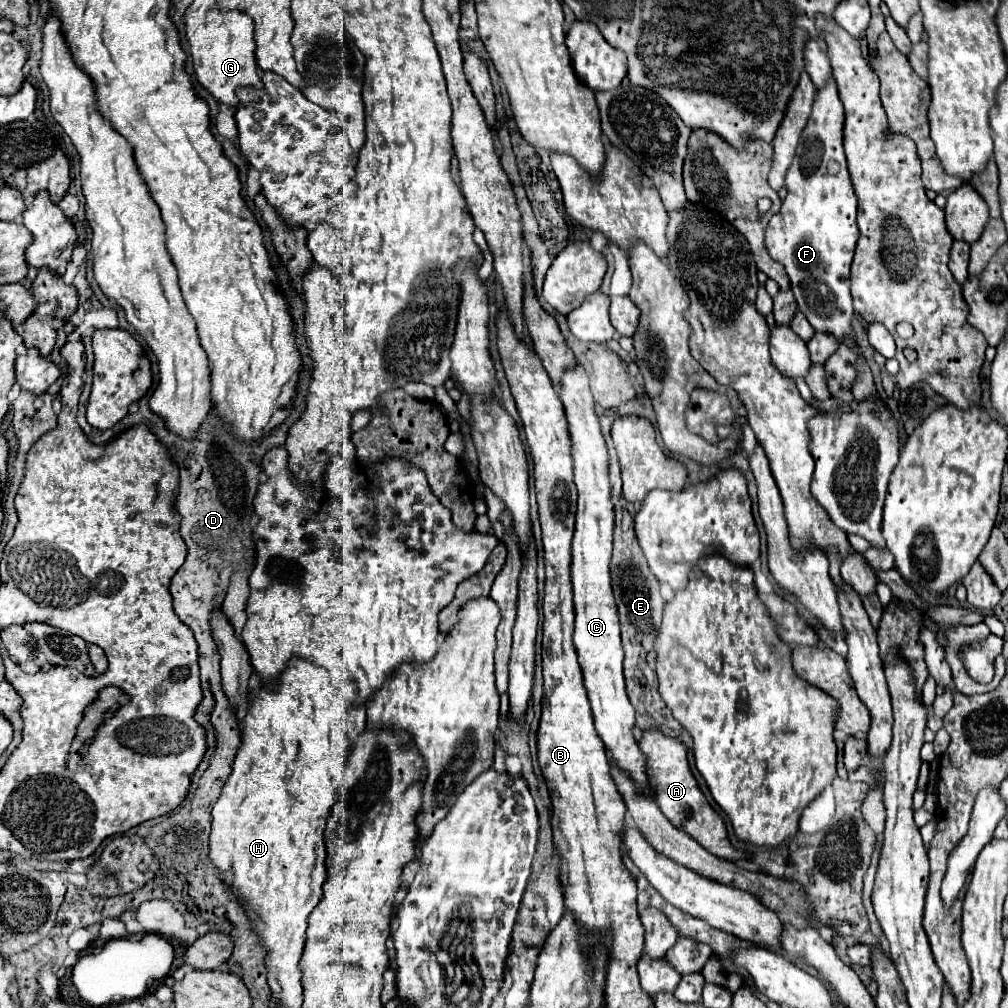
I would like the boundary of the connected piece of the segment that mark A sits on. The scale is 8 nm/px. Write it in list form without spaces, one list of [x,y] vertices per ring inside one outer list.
[[[647,730],[643,732],[643,738],[639,742],[639,748],[647,756],[647,770],[649,770],[649,780],[655,790],[655,802],[661,808],[661,812],[669,818],[673,826],[679,830],[685,830],[687,834],[693,836],[707,852],[715,854],[717,858],[737,862],[743,858],[743,854],[729,842],[727,838],[727,828],[723,818],[711,808],[707,798],[697,786],[697,780],[691,774],[689,762],[687,762],[687,748],[683,746],[681,740],[665,736],[661,732]]]

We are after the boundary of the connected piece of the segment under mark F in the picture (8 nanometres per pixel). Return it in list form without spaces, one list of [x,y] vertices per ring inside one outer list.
[[[829,78],[815,94],[809,122],[801,132],[795,158],[785,176],[787,196],[765,230],[767,250],[773,260],[785,266],[799,310],[815,330],[829,332],[837,338],[853,334],[849,266],[859,238],[855,222],[857,198],[843,152],[843,122],[843,104],[837,94],[837,84]]]

